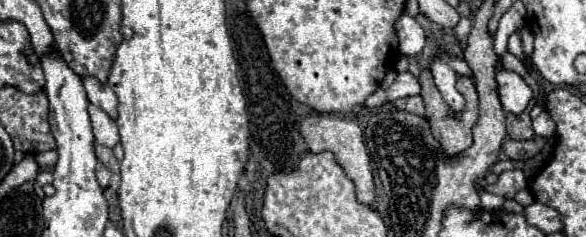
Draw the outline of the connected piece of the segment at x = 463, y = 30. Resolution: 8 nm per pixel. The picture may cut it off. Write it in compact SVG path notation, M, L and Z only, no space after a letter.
M462 18L462 20L458 22L458 26L454 28L454 34L456 34L458 40L462 42L462 46L466 44L466 38L468 38L468 34L470 34L470 28L472 28L472 22L470 22L468 18Z

